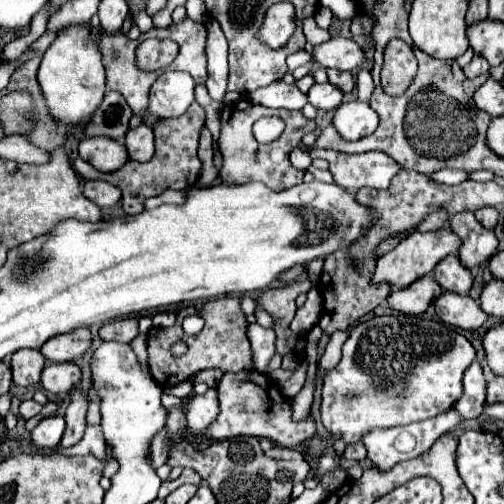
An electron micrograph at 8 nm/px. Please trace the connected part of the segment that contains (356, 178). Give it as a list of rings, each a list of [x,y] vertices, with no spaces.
[[[313,150],[311,158],[327,160],[334,183],[343,186],[351,194],[363,186],[387,190],[391,186],[391,178],[401,172],[401,166],[385,152],[350,155],[333,150]]]

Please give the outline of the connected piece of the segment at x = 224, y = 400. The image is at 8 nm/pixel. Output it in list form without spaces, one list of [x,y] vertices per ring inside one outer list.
[[[251,370],[247,374],[227,372],[219,382],[219,406],[221,412],[207,430],[207,438],[213,440],[223,440],[233,436],[257,436],[257,438],[275,440],[277,444],[291,448],[313,436],[317,430],[317,424],[311,420],[311,416],[303,422],[293,422],[291,400],[281,396],[279,386],[257,370]]]

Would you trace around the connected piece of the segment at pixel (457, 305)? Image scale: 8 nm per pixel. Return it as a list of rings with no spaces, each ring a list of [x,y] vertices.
[[[443,292],[435,300],[435,312],[443,322],[463,330],[477,330],[487,320],[487,314],[473,298],[451,292]]]

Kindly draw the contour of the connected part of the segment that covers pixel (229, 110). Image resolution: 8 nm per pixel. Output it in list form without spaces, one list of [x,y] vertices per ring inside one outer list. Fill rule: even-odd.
[[[239,100],[235,104],[225,104],[221,108],[221,134],[219,134],[219,152],[221,152],[221,180],[225,184],[245,184],[245,182],[263,182],[273,190],[291,188],[295,184],[303,182],[303,172],[293,168],[289,162],[289,152],[297,148],[301,138],[307,132],[315,130],[315,120],[305,118],[301,112],[291,110],[273,110],[265,106],[251,104],[247,100]],[[261,116],[279,116],[285,120],[285,132],[271,144],[259,144],[251,132],[253,122],[257,122]]]

